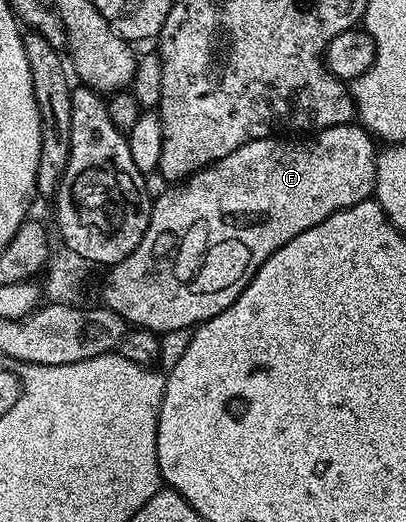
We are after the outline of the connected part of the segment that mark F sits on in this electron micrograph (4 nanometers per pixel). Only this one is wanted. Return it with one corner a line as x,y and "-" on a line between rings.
359,123
329,127
322,129
317,134
303,135
298,139
284,139
282,136
276,135
245,143
241,147
237,147
237,151
233,151
233,155
225,155
225,159
206,165
186,181
172,184
162,195
154,198
149,215
149,227
145,227
145,235
141,235
141,243
137,243
137,247
133,247
133,251
129,255
125,255
125,259
121,259
116,265
110,266
106,270
107,278
103,281
102,304
115,311
117,315
123,316
128,326
152,329
154,333
160,335
178,329
198,327
204,321
213,319
213,315
221,315
221,311
228,309
237,299
237,295
241,295
241,291
245,291
245,287
253,279
253,275
259,270
261,263
265,263
265,259
269,259
269,255
273,255
273,251
285,247
285,243
289,243
289,239
293,239
296,235
301,235
301,231
309,231
309,227
317,227
317,223
329,219
329,215
333,215
345,207
353,207
353,203
366,201
374,194
375,159
377,156
377,148
375,149
374,144
376,145
376,142
373,140
372,134
368,133

